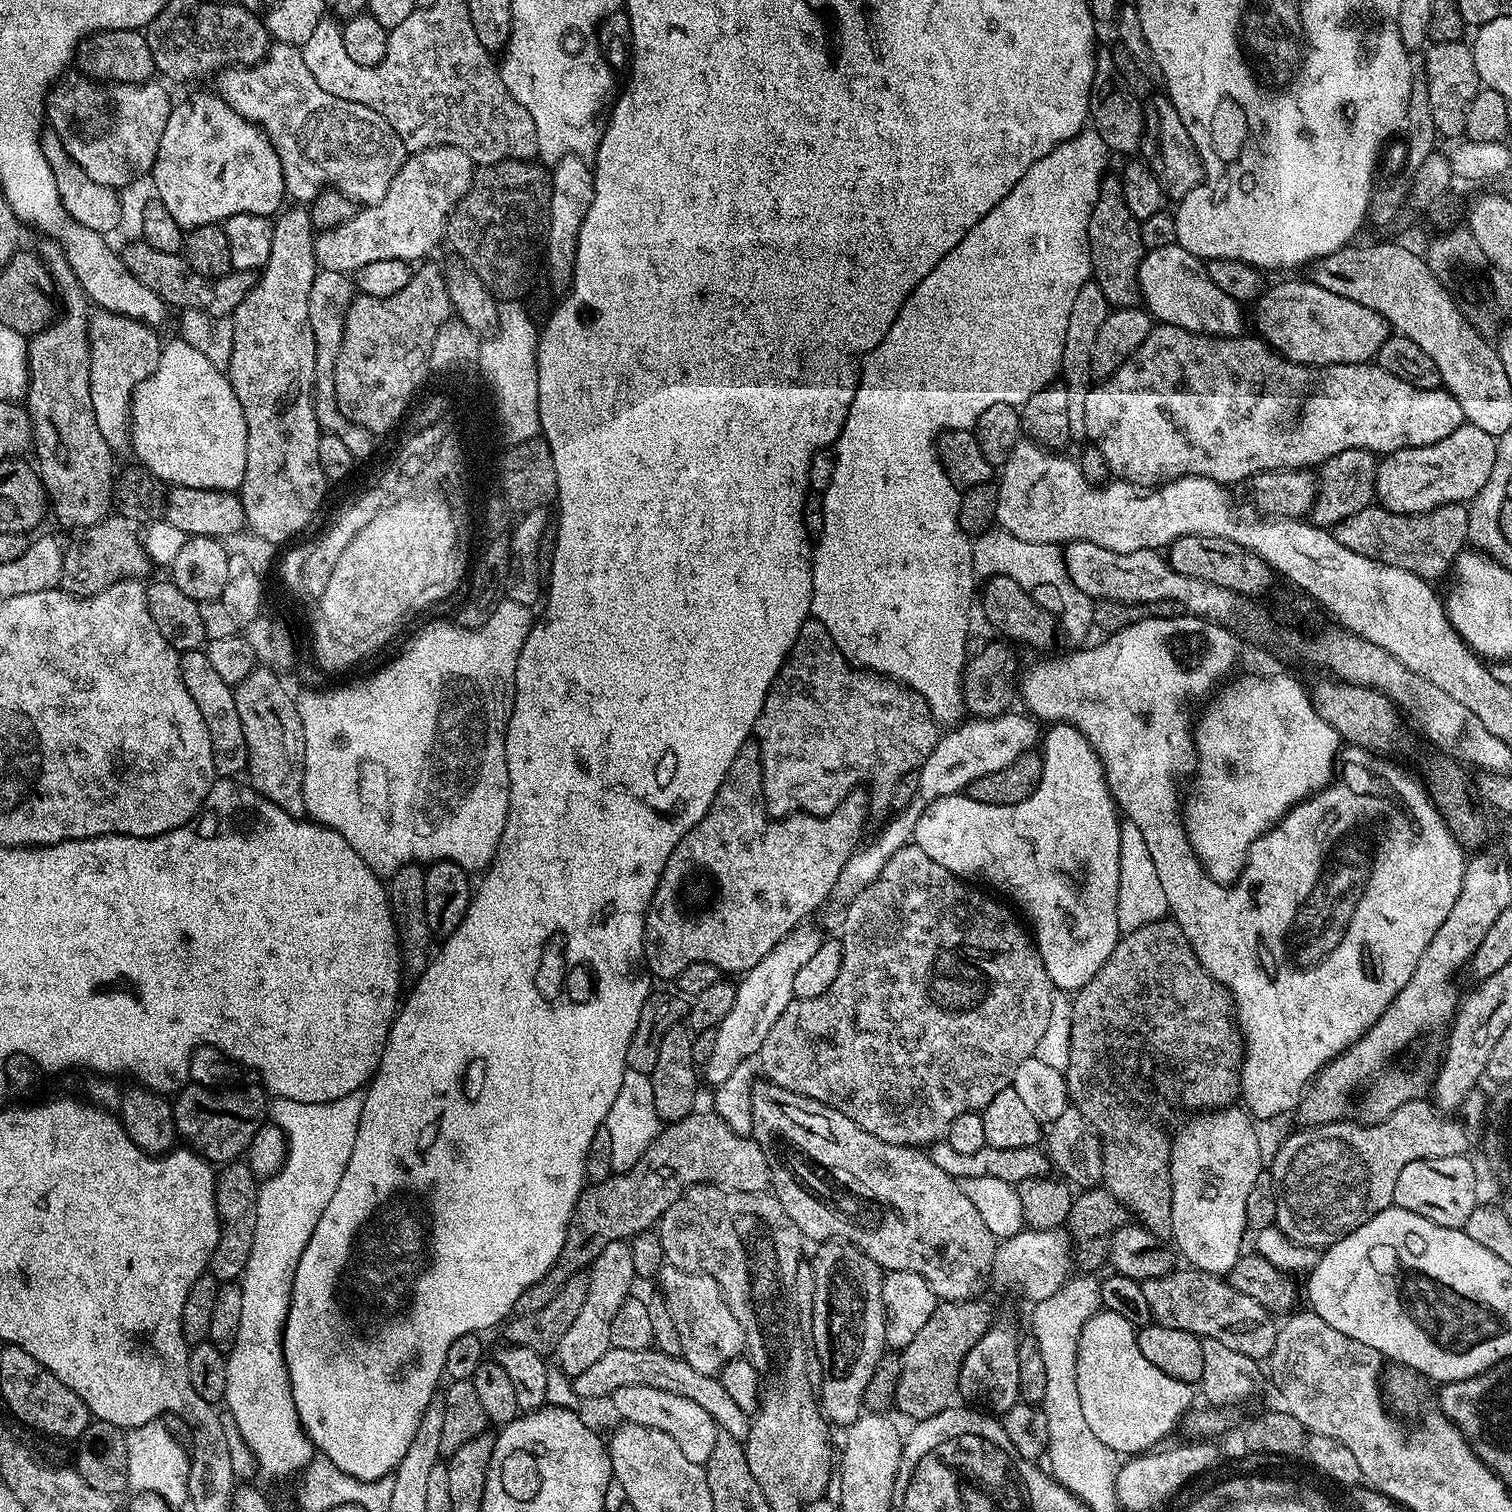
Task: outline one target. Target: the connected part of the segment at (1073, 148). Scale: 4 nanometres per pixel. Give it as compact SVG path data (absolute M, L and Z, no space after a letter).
M1085 130L1074 138L1064 140L1054 150L1050 150L1046 158L1034 162L1034 166L1030 166L1030 170L1022 174L1018 186L1014 186L1014 190L1010 190L1010 194L1006 194L1006 198L1002 198L1002 202L998 202L998 206L994 206L994 210L990 210L986 218L979 220L966 234L966 238L962 238L962 242L958 242L958 246L954 246L954 250L950 250L950 254L946 254L946 258L942 258L942 262L938 262L938 266L934 266L934 270L930 270L930 274L922 278L922 282L918 282L918 286L914 286L894 326L886 330L886 338L882 338L882 342L878 342L878 346L874 346L874 350L870 350L860 364L860 381L856 387L854 402L846 414L846 422L834 445L834 476L830 478L828 489L822 493L824 525L815 541L812 554L811 615L820 620L822 626L826 626L833 645L849 664L866 668L869 672L881 672L883 676L897 680L905 688L911 688L928 703L932 717L944 726L959 721L965 715L960 680L964 676L966 657L970 652L968 627L971 626L972 620L968 617L968 607L974 604L978 577L972 561L973 541L960 529L958 522L962 492L952 483L942 466L938 441L945 430L962 432L975 429L978 418L982 418L982 413L990 410L990 406L1005 402L1017 406L1025 404L1031 396L1038 394L1038 390L1057 379L1074 297L1077 296L1078 290L1082 290L1084 284L1093 279L1088 241L1090 210L1094 210L1094 202L1100 193L1100 181L1105 175L1104 167L1107 166L1108 159L1110 153L1106 142L1102 142L1095 130Z

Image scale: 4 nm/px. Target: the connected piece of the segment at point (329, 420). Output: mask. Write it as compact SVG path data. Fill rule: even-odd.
M334 270L317 271L314 282L310 286L310 330L314 330L314 414L318 418L324 432L334 434L334 438L345 444L350 450L353 461L364 460L376 448L377 437L370 430L350 422L346 414L338 406L338 398L334 390L334 366L338 358L338 350L342 348L342 334L348 307L352 304L354 284L347 272Z

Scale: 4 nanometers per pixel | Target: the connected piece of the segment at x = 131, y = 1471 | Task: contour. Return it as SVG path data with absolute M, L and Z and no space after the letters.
M161 1419L151 1420L127 1431L128 1482L133 1491L156 1493L173 1509L178 1510L189 1501L188 1485L192 1482L192 1460L189 1451L187 1454L164 1423L166 1422Z

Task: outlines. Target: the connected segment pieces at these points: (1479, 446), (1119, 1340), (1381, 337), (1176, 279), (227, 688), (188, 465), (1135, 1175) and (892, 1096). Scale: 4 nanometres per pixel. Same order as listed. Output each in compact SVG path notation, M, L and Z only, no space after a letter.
M1467 422L1458 426L1454 434L1446 434L1442 442L1434 442L1430 446L1414 446L1399 448L1397 452L1389 452L1376 465L1376 495L1379 507L1398 514L1414 514L1415 512L1433 512L1443 504L1464 504L1472 500L1482 486L1486 486L1486 478L1490 478L1490 469L1494 467L1497 437L1486 434L1486 430L1478 430L1478 426Z
M1101 1310L1082 1326L1082 1334L1078 1338L1078 1354L1076 1355L1076 1373L1078 1374L1078 1399L1082 1402L1082 1415L1090 1425L1090 1430L1118 1454L1143 1454L1155 1449L1163 1436L1171 1434L1188 1415L1192 1404L1193 1385L1178 1382L1170 1378L1170 1374L1162 1374L1158 1366L1153 1366L1138 1350L1136 1341L1137 1329L1122 1314L1114 1314Z
M1308 278L1265 287L1256 297L1254 307L1259 339L1290 362L1317 369L1330 364L1369 363L1390 335L1389 322L1382 314L1332 294Z
M1178 243L1147 249L1140 260L1138 282L1143 307L1153 321L1178 326L1182 330L1200 332L1204 336L1238 336L1245 331L1241 301L1230 298L1230 294L1222 294L1222 290L1218 290L1218 286L1210 282L1205 261L1199 260L1194 254L1190 254L1190 250Z
M204 650L183 653L180 658L180 673L186 690L190 690L190 698L194 698L198 711L202 713L202 719L206 721L206 730L210 730L210 746L214 754L217 777L239 777L239 772L241 775L247 769L247 746L235 706L233 685L222 682L221 676L210 663L207 651Z
M183 338L163 345L158 366L150 378L141 382L132 395L131 451L143 467L148 468L168 486L212 488L216 492L239 489L246 474L246 418L230 386L227 375L214 366Z
M1165 918L1155 920L1146 926L1138 926L1138 930L1125 932L1120 941L1114 946L1110 958L1071 997L1072 1025L1070 1026L1070 1060L1065 1071L1064 1080L1068 1083L1068 1099L1088 1120L1095 1129L1101 1144L1101 1162L1103 1187L1108 1189L1118 1202L1122 1202L1129 1213L1138 1221L1141 1228L1152 1232L1162 1241L1167 1241L1172 1235L1172 1179L1170 1178L1170 1158L1172 1157L1173 1137L1168 1136L1168 1119L1175 1112L1183 1108L1196 1108L1192 1110L1219 1110L1237 1103L1240 1096L1240 1061L1244 1059L1244 1038L1236 1023L1236 1013L1232 1003L1232 996L1209 972L1198 962L1186 934L1176 925L1175 920Z
M916 843L902 846L902 850L898 850L898 854L894 854L894 858L886 862L886 866L882 866L882 874L878 874L878 878L874 878L874 882L870 882L866 890L847 901L844 936L839 937L842 946L842 970L838 970L834 986L830 986L826 994L818 994L818 998L793 998L790 1006L782 1010L778 1022L770 1026L770 1034L766 1034L766 1042L762 1042L758 1053L758 1068L763 1079L774 1082L794 1094L814 1098L846 1114L850 1122L858 1122L862 1130L874 1134L874 1138L882 1138L882 1142L891 1144L931 1146L947 1137L950 1122L954 1122L958 1114L983 1113L994 1094L1010 1087L1014 1070L1018 1070L1019 1064L1036 1055L1036 1047L1042 1041L1050 1023L1054 989L1050 982L1050 974L1046 974L1046 966L1029 929L1016 921L1017 913L1007 903L999 904L987 896L987 891L984 893L979 890L984 891L955 876L953 872L946 870L946 866L938 866L938 862L928 857Z

